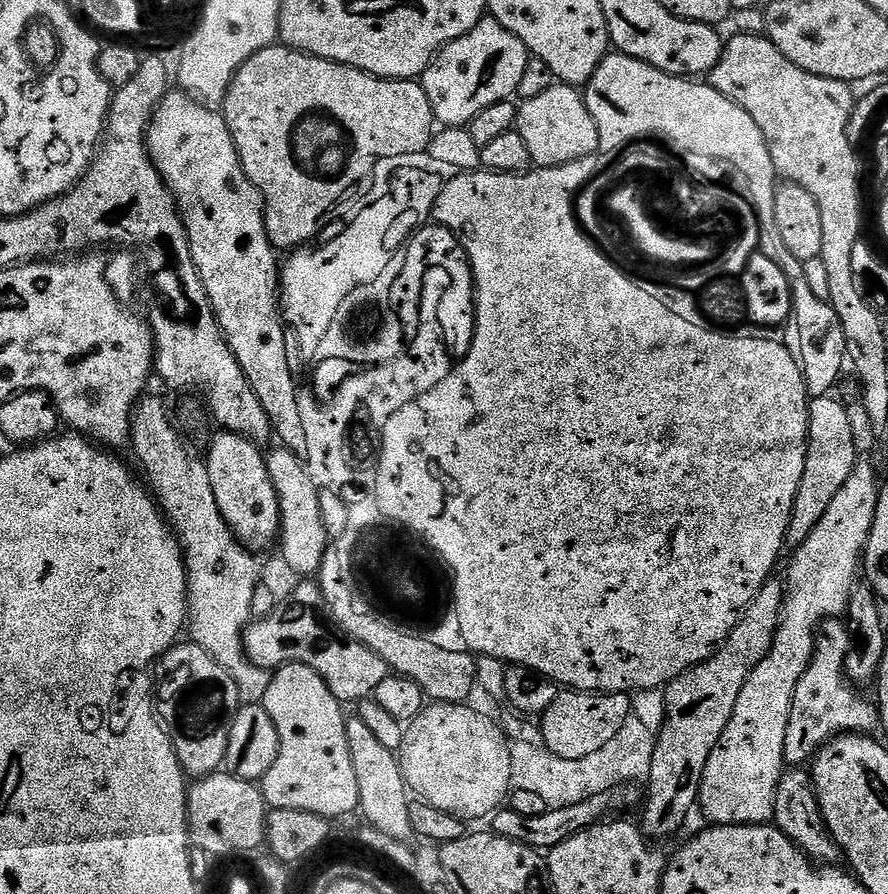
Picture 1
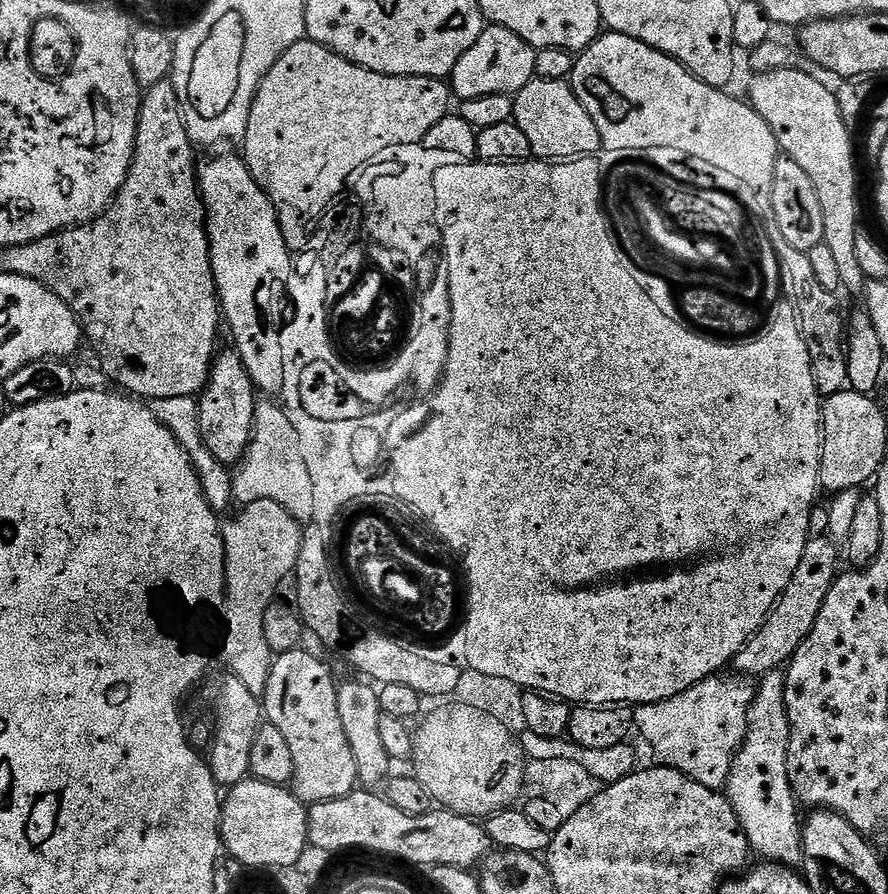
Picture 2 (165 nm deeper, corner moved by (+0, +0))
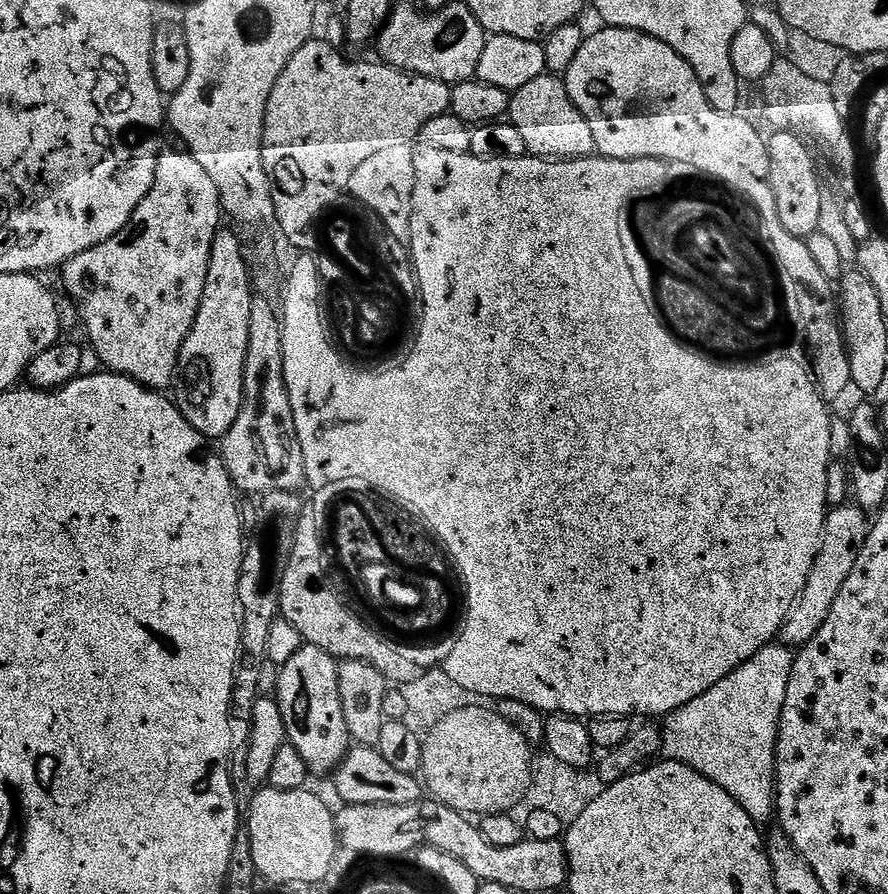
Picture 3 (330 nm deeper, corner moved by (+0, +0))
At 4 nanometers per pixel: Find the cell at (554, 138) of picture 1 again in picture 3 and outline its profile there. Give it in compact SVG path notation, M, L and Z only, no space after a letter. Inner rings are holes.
M545 74L526 82L518 91L511 93L507 119L522 134L522 142L528 147L527 155L541 158L567 160L591 156L594 152L590 122L574 106L563 79L556 74Z

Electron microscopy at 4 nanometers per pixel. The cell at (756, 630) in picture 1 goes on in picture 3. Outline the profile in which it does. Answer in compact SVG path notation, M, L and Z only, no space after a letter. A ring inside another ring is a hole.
M857 506L835 508L824 517L824 536L820 540L820 553L810 570L810 578L806 578L806 586L796 599L796 604L790 610L778 637L779 643L793 650L799 650L809 644L818 634L818 630L822 630L830 614L830 606L834 606L838 590L846 586L846 578L850 578L850 570L854 570L854 562L858 562L858 554L868 537L870 516L867 511Z

